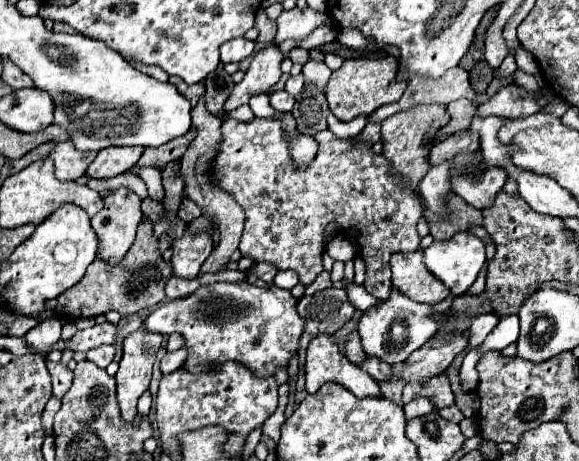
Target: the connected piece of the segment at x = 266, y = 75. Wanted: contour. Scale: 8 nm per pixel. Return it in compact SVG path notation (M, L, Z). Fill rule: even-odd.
M276 43L264 47L262 51L258 51L250 63L250 69L246 71L244 79L240 83L234 85L224 111L230 113L232 109L244 105L250 101L250 97L258 95L258 93L270 93L272 87L278 83L282 71L280 71L280 63L286 55L278 49Z

